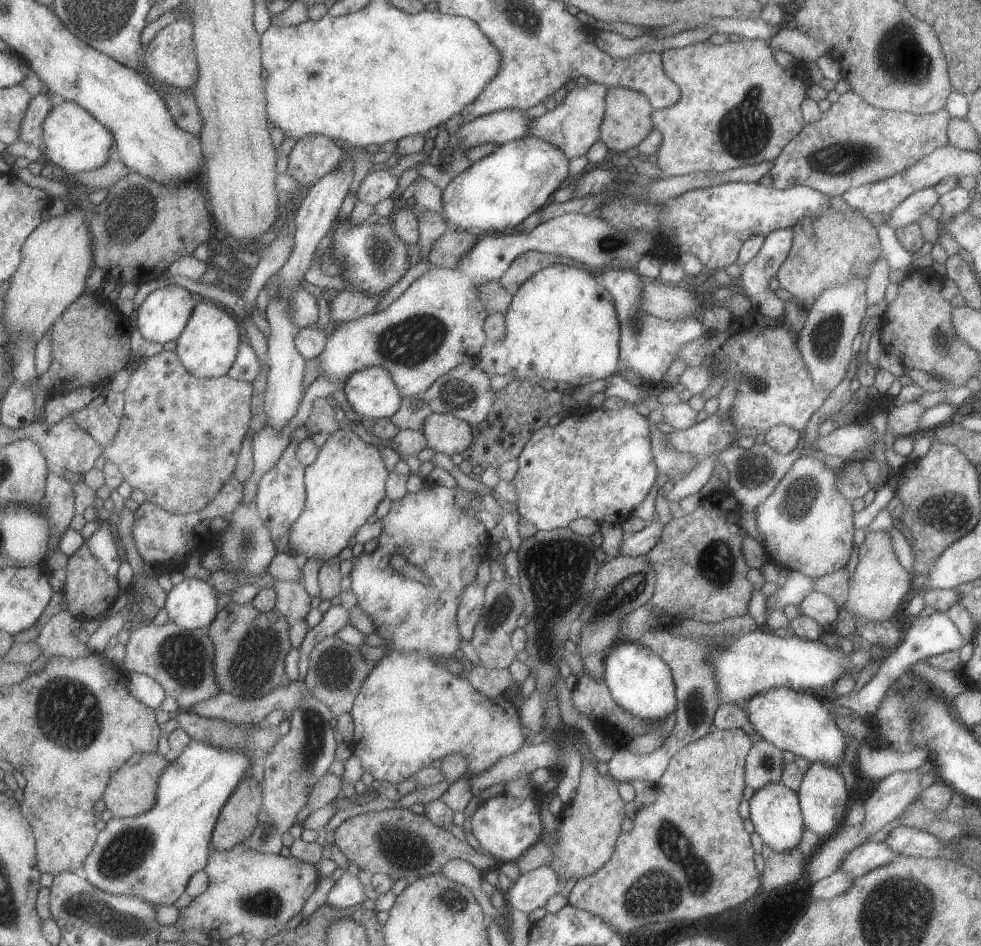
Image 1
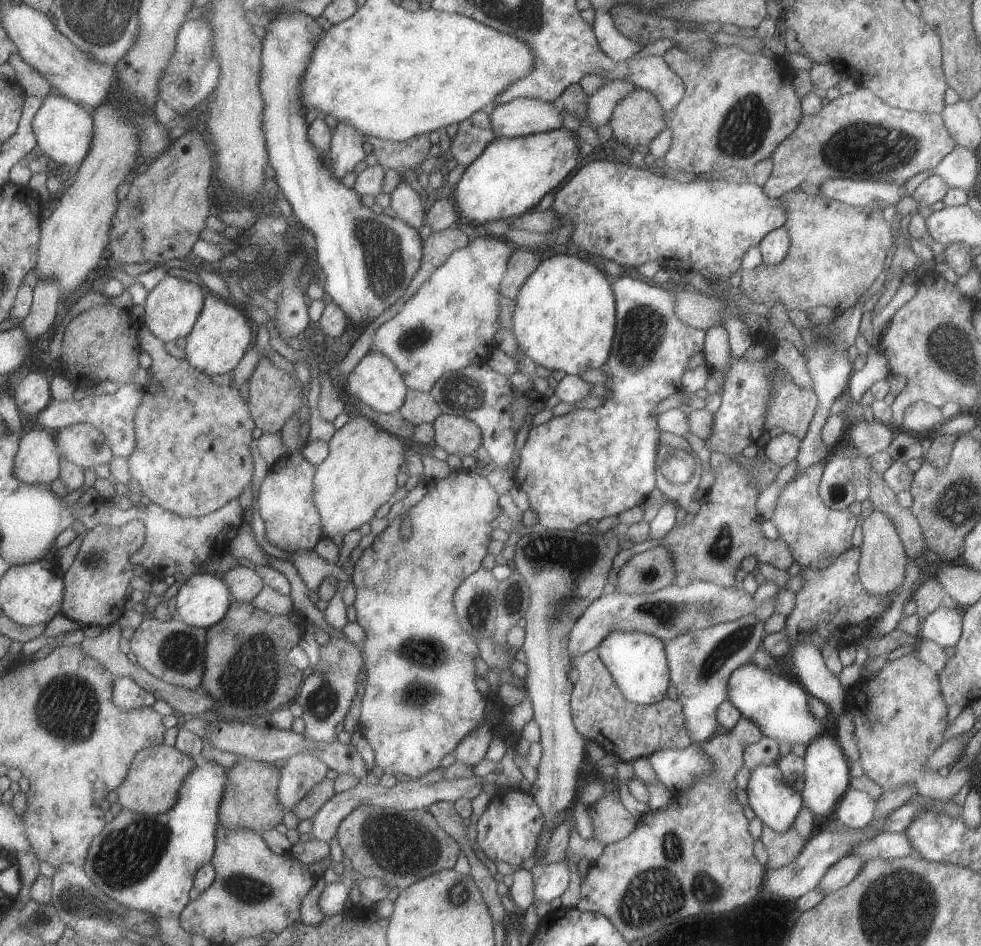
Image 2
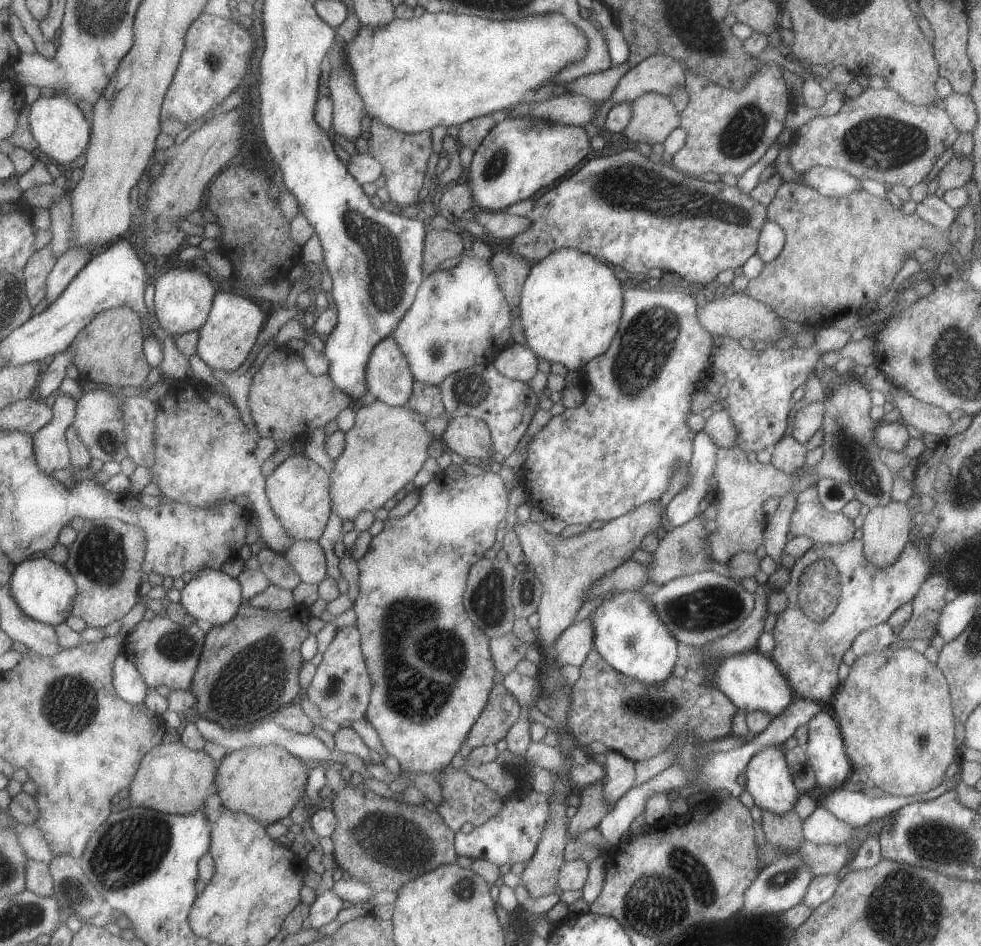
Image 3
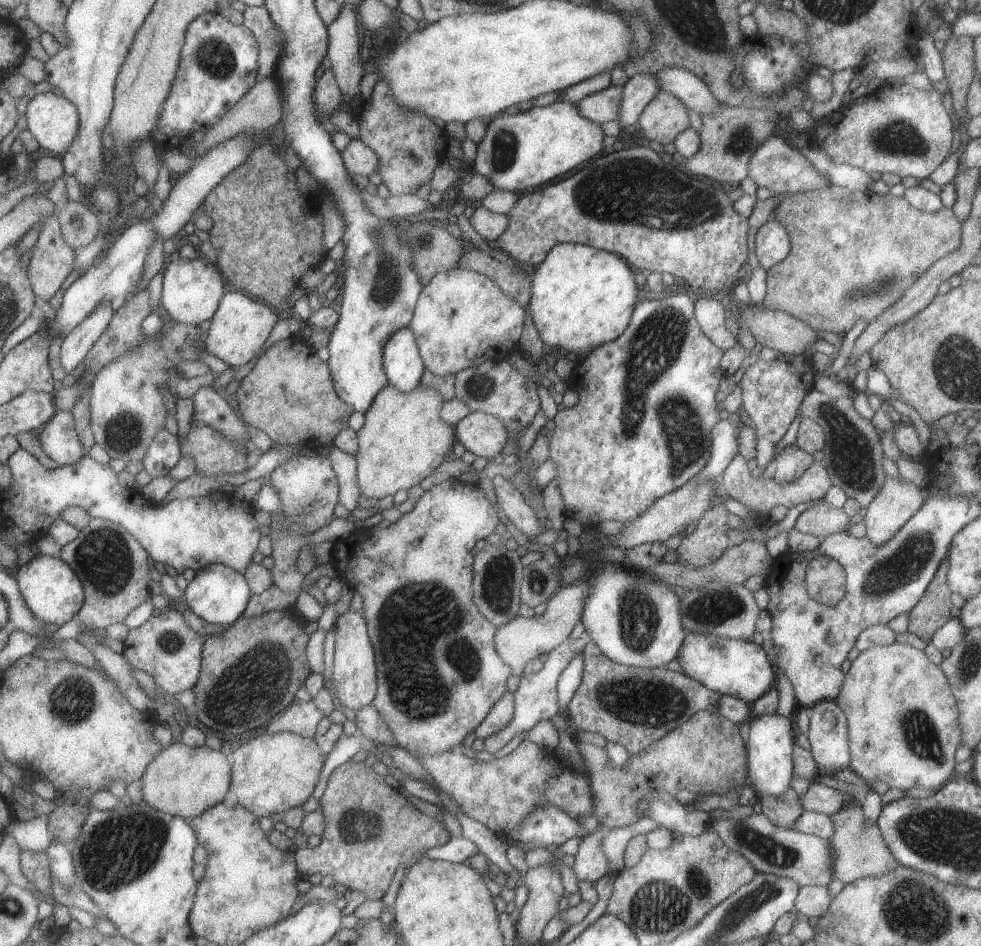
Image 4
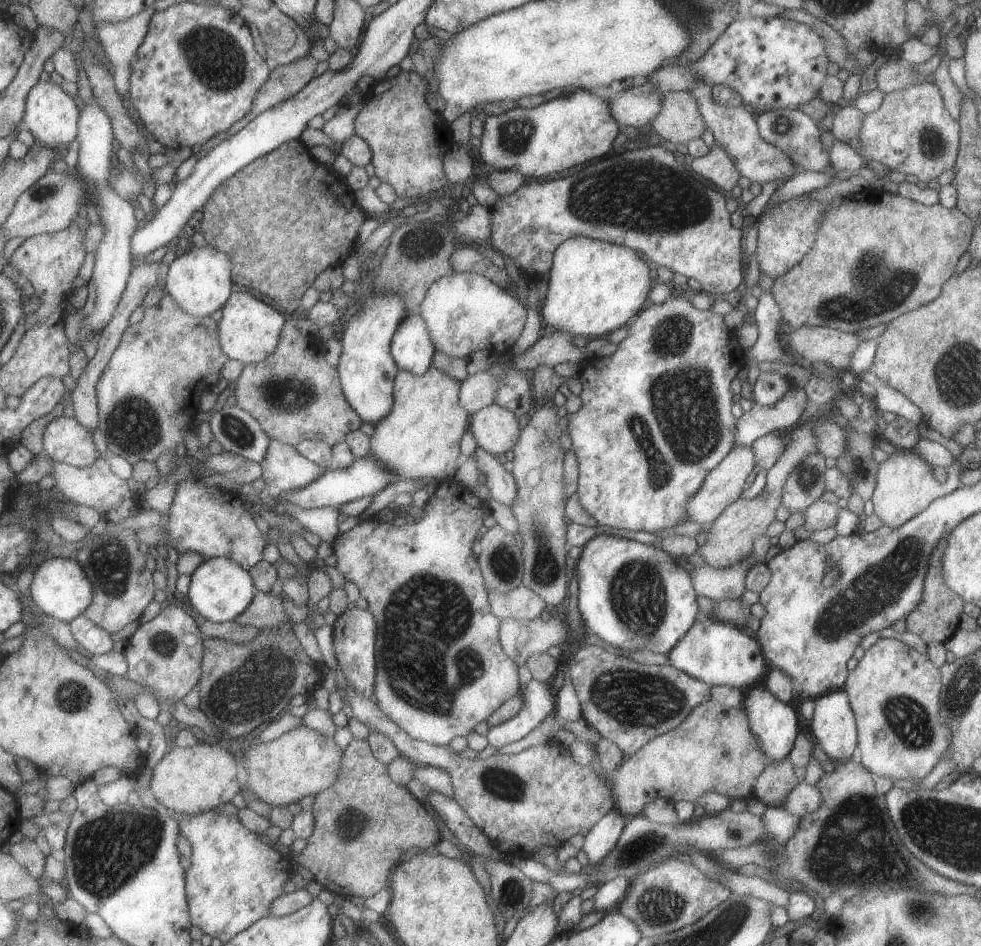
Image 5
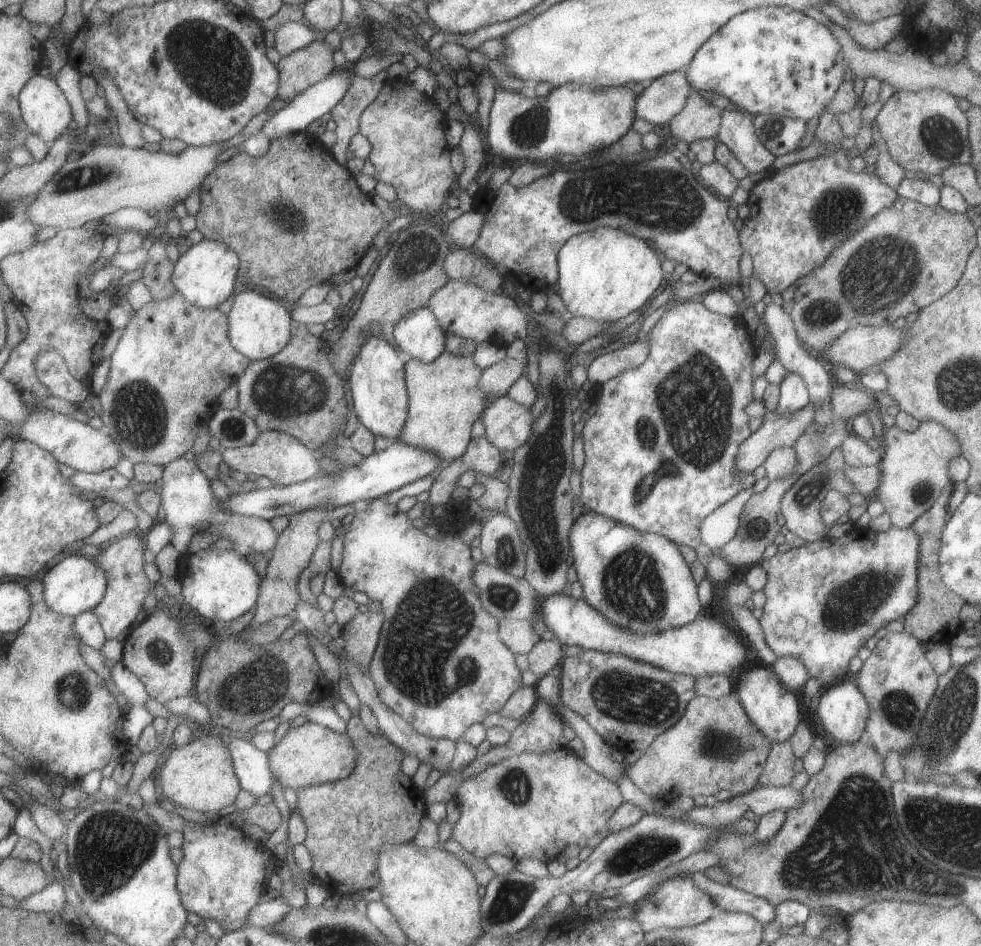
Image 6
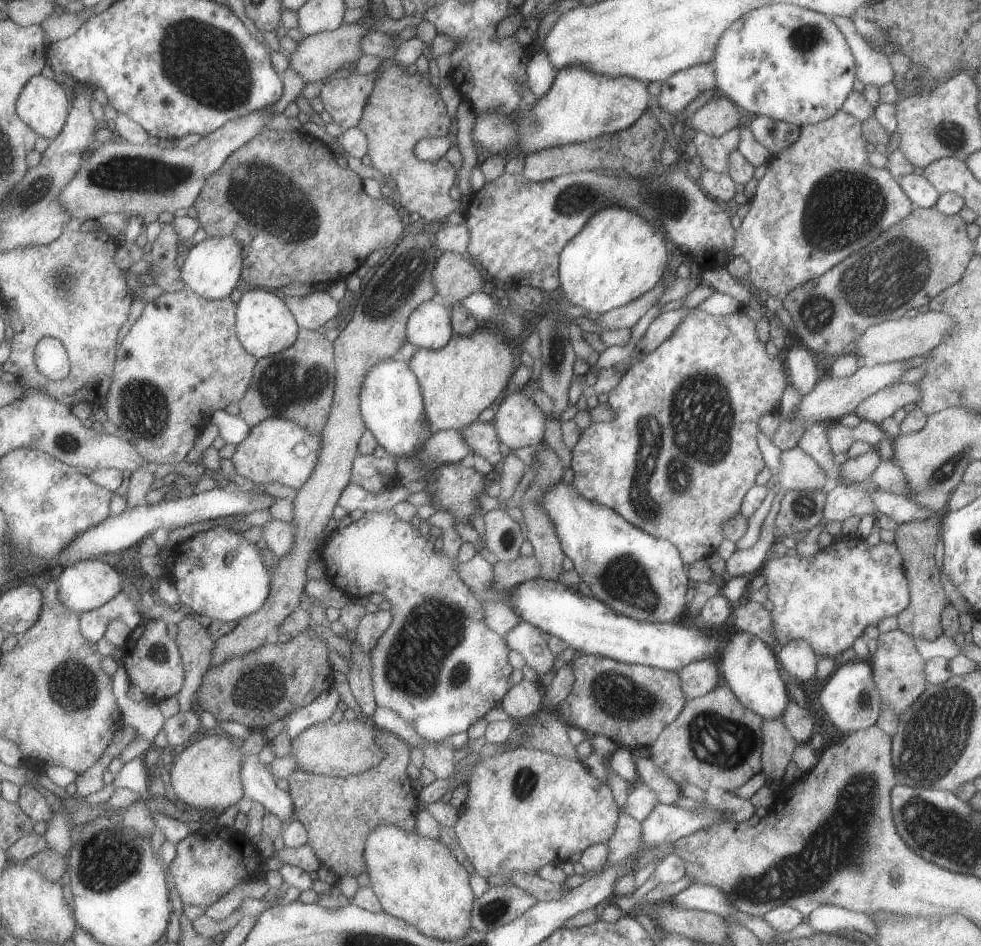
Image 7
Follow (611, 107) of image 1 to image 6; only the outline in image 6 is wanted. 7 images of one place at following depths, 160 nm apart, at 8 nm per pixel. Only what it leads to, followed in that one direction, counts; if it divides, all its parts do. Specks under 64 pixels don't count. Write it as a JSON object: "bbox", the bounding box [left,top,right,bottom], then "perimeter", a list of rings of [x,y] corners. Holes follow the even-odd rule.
{"bbox":[663,89,723,144],"perimeter":[[[693,89],[687,97],[681,112],[670,118],[663,132],[669,132],[687,144],[699,139],[715,139],[723,111],[709,104]]]}

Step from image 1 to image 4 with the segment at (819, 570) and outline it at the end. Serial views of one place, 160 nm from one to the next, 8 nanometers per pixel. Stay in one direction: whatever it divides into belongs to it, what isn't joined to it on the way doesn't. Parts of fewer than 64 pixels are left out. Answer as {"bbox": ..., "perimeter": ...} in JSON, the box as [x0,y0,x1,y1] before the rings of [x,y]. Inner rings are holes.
{"bbox":[794,499,850,539],"perimeter":[[[817,499],[809,502],[809,508],[805,508],[797,516],[794,529],[815,538],[825,539],[829,535],[847,533],[850,525],[850,518],[842,509],[831,507]]]}

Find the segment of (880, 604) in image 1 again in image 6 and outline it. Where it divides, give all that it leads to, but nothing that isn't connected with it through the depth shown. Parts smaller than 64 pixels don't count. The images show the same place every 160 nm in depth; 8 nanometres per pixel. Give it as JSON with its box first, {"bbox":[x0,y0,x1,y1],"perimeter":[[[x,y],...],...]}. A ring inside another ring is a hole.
{"bbox":[875,421,960,529],"perimeter":[[[918,421],[918,429],[913,432],[899,430],[895,425],[883,430],[883,452],[880,458],[880,483],[875,490],[876,498],[884,506],[891,526],[906,529],[917,520],[951,482],[948,461],[960,454],[960,444],[956,436],[942,424],[935,421]]]}

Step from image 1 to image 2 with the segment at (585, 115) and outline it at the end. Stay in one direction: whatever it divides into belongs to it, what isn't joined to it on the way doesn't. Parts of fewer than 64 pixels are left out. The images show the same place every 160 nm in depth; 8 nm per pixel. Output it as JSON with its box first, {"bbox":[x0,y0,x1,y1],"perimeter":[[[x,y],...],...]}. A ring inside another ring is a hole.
{"bbox":[587,79,637,128],"perimeter":[[[625,79],[605,81],[599,90],[588,96],[587,124],[591,128],[597,128],[607,123],[617,102],[635,89],[637,87]]]}

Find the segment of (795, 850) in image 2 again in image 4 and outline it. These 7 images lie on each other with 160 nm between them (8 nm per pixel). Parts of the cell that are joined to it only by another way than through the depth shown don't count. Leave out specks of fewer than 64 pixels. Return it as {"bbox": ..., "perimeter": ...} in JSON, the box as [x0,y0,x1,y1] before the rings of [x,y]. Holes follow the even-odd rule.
{"bbox":[757,788,804,830],"perimeter":[[[785,788],[785,792],[779,796],[769,794],[757,796],[763,816],[777,828],[791,830],[793,822],[804,812],[793,788]]]}

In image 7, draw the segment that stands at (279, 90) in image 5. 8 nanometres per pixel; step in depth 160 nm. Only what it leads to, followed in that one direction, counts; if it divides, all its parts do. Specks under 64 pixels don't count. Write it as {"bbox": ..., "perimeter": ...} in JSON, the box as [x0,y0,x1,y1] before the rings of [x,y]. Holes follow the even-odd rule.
{"bbox":[288,22,372,83],"perimeter":[[[365,22],[341,23],[332,31],[318,32],[311,36],[304,36],[297,45],[297,48],[288,58],[289,66],[297,72],[306,83],[316,83],[317,80],[325,81],[327,76],[334,73],[337,68],[352,67],[359,57],[364,55],[361,52],[360,40],[364,34],[372,31]]]}

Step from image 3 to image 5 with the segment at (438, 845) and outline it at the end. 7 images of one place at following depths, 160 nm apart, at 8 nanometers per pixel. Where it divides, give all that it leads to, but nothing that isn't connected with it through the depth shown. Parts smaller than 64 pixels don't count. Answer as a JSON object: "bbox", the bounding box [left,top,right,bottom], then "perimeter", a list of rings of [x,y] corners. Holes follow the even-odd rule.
{"bbox":[290,739,441,899],"perimeter":[[[351,739],[342,753],[337,780],[314,795],[312,809],[309,810],[313,817],[312,834],[306,838],[301,854],[291,855],[290,858],[291,862],[307,868],[312,879],[333,895],[365,899],[388,885],[391,870],[399,859],[409,854],[409,850],[433,848],[441,836],[423,805],[404,786],[389,778],[387,765],[373,756],[367,739]]]}

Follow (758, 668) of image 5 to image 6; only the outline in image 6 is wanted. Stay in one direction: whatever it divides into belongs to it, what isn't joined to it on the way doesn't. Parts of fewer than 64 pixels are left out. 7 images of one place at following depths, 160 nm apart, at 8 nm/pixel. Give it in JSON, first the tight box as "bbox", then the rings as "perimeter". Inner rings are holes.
{"bbox":[537,592,745,679],"perimeter":[[[562,592],[539,597],[537,614],[545,623],[546,630],[562,646],[575,645],[581,650],[623,655],[673,674],[689,675],[695,679],[717,673],[731,679],[731,674],[745,664],[745,648],[739,638],[715,622],[706,611],[680,627],[643,635],[613,624],[590,607],[583,597],[575,599]]]}

